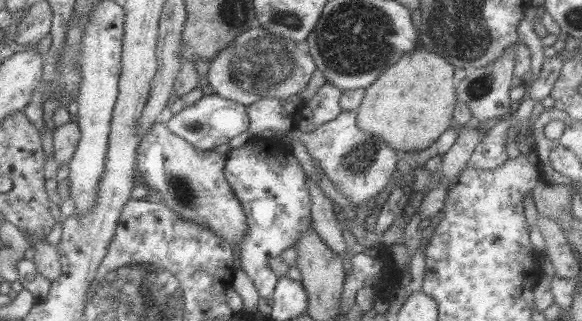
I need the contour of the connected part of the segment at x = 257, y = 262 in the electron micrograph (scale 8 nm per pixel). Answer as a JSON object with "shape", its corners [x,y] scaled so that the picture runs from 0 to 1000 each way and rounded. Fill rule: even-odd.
{"shape":[[[442,424],[416,458],[399,461],[392,480],[390,551],[419,632],[430,695],[426,729],[409,773],[414,835],[438,872],[448,922],[466,938],[483,860],[464,829],[464,813],[510,766],[522,729],[541,710],[541,611],[533,551],[488,442]]]}

